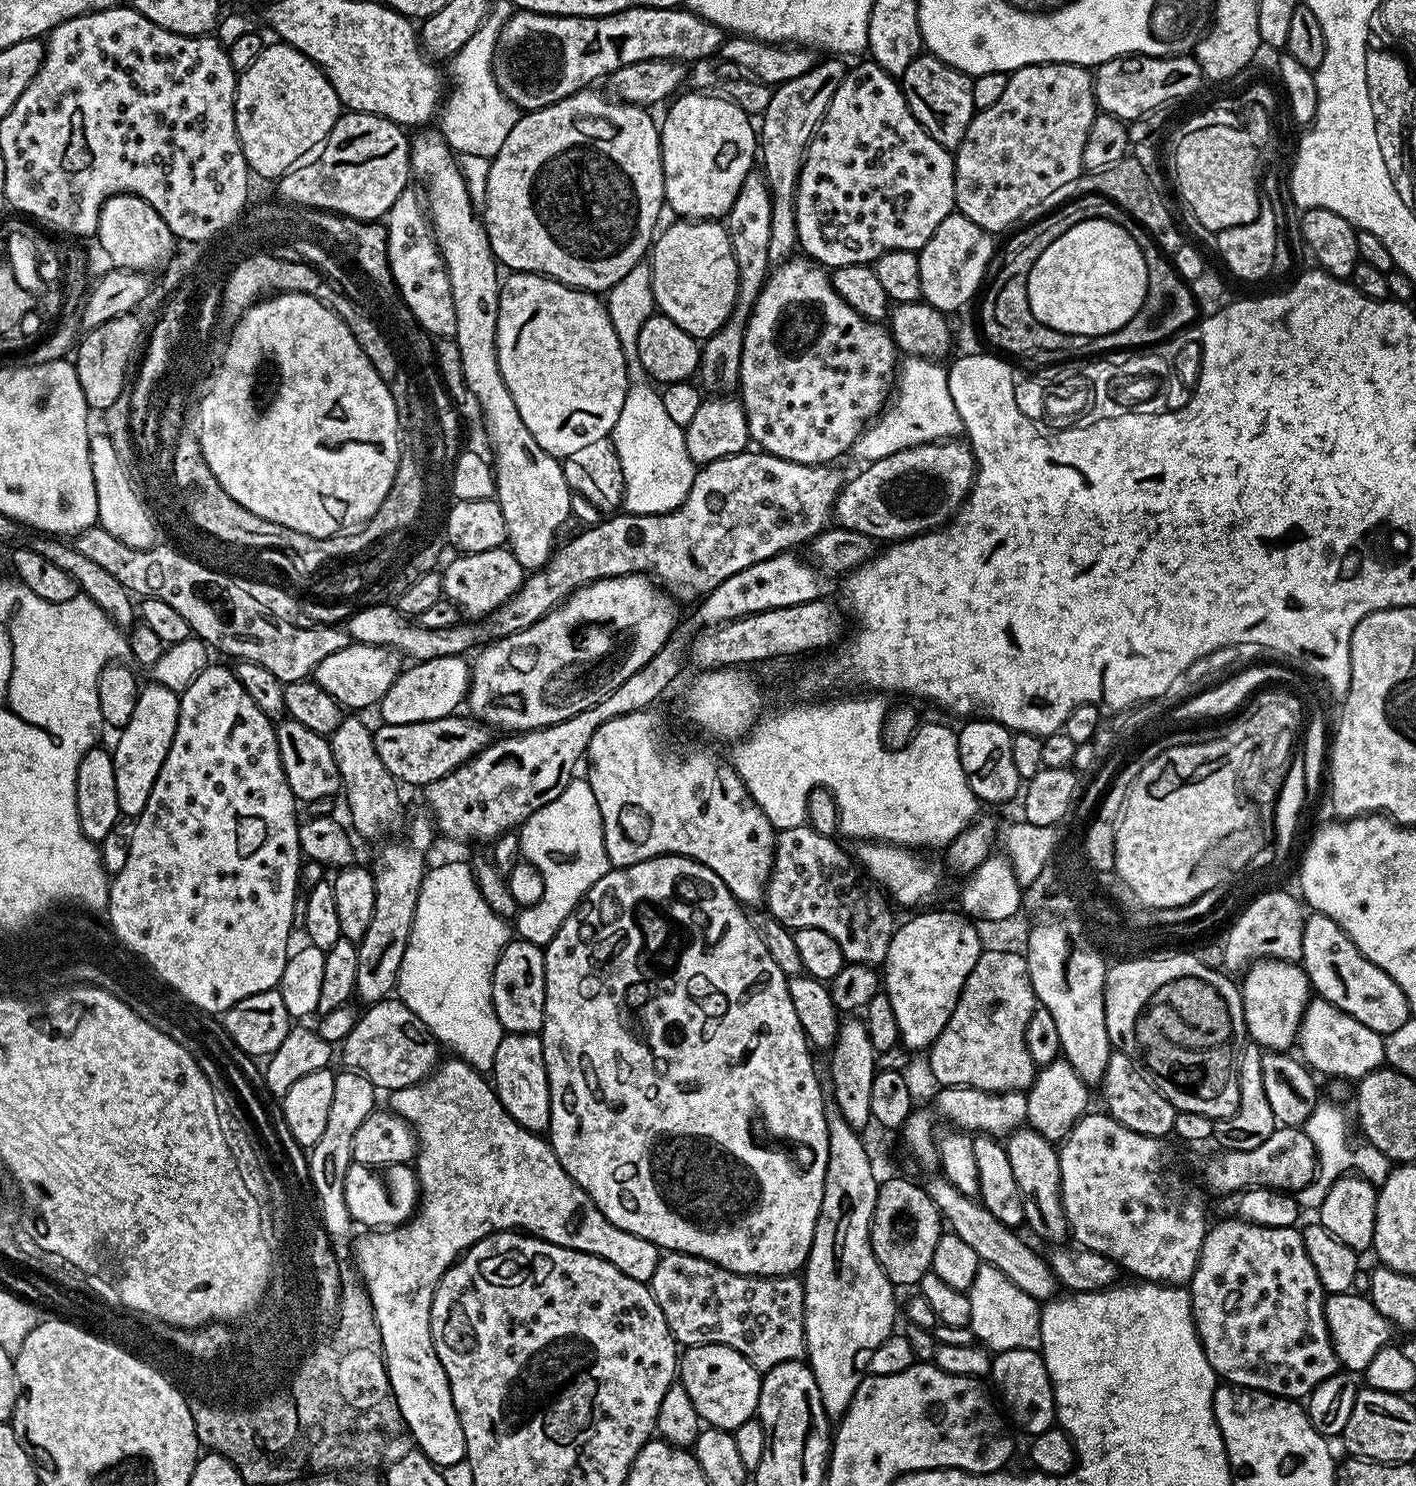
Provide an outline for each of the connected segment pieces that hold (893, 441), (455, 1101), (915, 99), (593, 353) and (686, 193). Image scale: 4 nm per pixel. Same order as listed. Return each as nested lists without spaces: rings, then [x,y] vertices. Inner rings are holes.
[[[905,359],[899,365],[890,404],[896,407],[896,412],[885,411],[860,434],[858,444],[865,448],[865,461],[880,460],[883,456],[894,454],[898,448],[950,440],[959,437],[964,431],[958,406],[954,406],[954,398],[950,398],[948,370],[943,363]]]
[[[441,1059],[425,1080],[420,1080],[417,1084],[411,1084],[405,1088],[391,1089],[387,1093],[387,1107],[404,1119],[407,1124],[411,1124],[416,1134],[414,1171],[418,1185],[418,1207],[412,1219],[407,1220],[405,1224],[397,1224],[394,1228],[385,1228],[383,1230],[365,1231],[363,1233],[365,1236],[356,1244],[356,1265],[354,1265],[355,1271],[364,1285],[364,1290],[368,1293],[372,1309],[374,1310],[374,1318],[378,1322],[378,1330],[382,1334],[384,1365],[388,1371],[392,1393],[398,1402],[398,1410],[400,1411],[403,1427],[406,1429],[406,1432],[408,1428],[409,1434],[416,1439],[413,1440],[415,1447],[424,1452],[426,1458],[430,1458],[430,1462],[441,1470],[448,1466],[453,1466],[454,1463],[458,1463],[468,1455],[466,1438],[462,1430],[462,1422],[458,1418],[458,1410],[454,1406],[450,1382],[446,1378],[446,1370],[442,1366],[442,1362],[438,1362],[438,1354],[434,1350],[432,1331],[430,1330],[432,1299],[436,1293],[437,1286],[440,1285],[440,1279],[446,1274],[446,1270],[451,1264],[456,1263],[469,1248],[476,1245],[482,1238],[493,1236],[495,1232],[510,1232],[513,1230],[531,1234],[563,1248],[578,1250],[579,1252],[602,1258],[606,1262],[610,1262],[610,1266],[622,1270],[622,1274],[626,1274],[626,1278],[634,1278],[643,1284],[648,1284],[651,1281],[654,1270],[658,1270],[658,1262],[662,1255],[661,1249],[657,1248],[654,1242],[646,1242],[646,1238],[638,1238],[638,1234],[630,1234],[626,1230],[614,1226],[614,1222],[610,1222],[606,1218],[606,1214],[602,1214],[602,1210],[598,1210],[598,1206],[594,1206],[590,1194],[586,1194],[586,1190],[582,1190],[582,1186],[578,1186],[578,1182],[574,1182],[574,1178],[570,1178],[570,1174],[566,1174],[562,1162],[558,1162],[558,1158],[554,1154],[551,1143],[541,1133],[526,1130],[526,1126],[522,1126],[518,1122],[514,1122],[514,1118],[510,1118],[506,1106],[502,1106],[502,1102],[496,1097],[496,1089],[490,1083],[489,1077],[485,1073],[479,1072],[479,1070],[473,1068],[471,1064],[466,1063],[462,1059],[451,1059]]]
[[[921,54],[914,58],[914,62],[910,62],[910,66],[906,66],[902,87],[910,114],[918,118],[930,138],[946,149],[955,150],[962,138],[966,138],[966,130],[978,111],[972,97],[972,77],[934,55]]]
[[[514,272],[503,281],[498,306],[498,334],[496,335],[496,353],[498,366],[502,370],[502,378],[514,394],[514,406],[518,406],[518,414],[522,414],[522,422],[526,422],[526,430],[534,434],[534,442],[542,446],[551,456],[565,458],[577,453],[584,446],[589,446],[599,439],[609,439],[618,422],[618,414],[622,414],[622,402],[626,402],[627,370],[626,359],[623,358],[622,345],[615,334],[610,314],[605,308],[605,301],[595,292],[583,292],[580,288],[567,288],[562,282],[551,280],[548,276],[539,276],[533,272]]]
[[[686,92],[667,105],[668,113],[658,124],[664,203],[676,218],[719,221],[727,217],[742,182],[753,171],[752,163],[757,163],[758,132],[750,116],[727,96]]]

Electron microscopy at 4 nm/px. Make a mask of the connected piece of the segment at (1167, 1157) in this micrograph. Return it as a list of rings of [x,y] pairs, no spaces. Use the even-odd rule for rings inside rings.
[[[1085,1114],[1058,1148],[1062,1170],[1060,1193],[1071,1239],[1079,1247],[1106,1254],[1125,1273],[1133,1272],[1136,1275],[1133,1277],[1141,1281],[1187,1285],[1196,1269],[1204,1234],[1210,1227],[1199,1190],[1184,1180],[1182,1173],[1172,1169],[1172,1156],[1164,1149],[1163,1139],[1138,1134],[1119,1124],[1113,1116],[1092,1115]]]

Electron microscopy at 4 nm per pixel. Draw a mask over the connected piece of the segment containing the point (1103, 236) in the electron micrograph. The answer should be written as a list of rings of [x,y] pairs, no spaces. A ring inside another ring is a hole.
[[[1086,218],[1070,226],[1066,234],[1054,238],[1054,242],[1042,250],[1042,258],[1038,258],[1038,262],[1034,262],[1034,270],[1030,270],[1028,297],[1030,310],[1047,328],[1053,332],[1095,338],[1126,326],[1126,322],[1138,314],[1148,296],[1148,267],[1138,242],[1126,234],[1124,227],[1123,224],[1103,218]]]

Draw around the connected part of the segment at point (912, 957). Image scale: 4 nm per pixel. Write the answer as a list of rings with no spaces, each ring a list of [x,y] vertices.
[[[924,912],[905,924],[903,921],[892,935],[890,950],[882,965],[882,988],[890,998],[890,1006],[894,1006],[900,1044],[909,1050],[931,1049],[946,1022],[950,1022],[950,1014],[958,1002],[960,991],[980,957],[982,947],[975,923],[967,915],[956,912]]]

